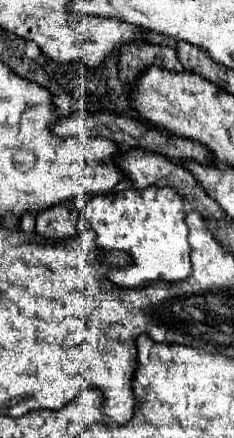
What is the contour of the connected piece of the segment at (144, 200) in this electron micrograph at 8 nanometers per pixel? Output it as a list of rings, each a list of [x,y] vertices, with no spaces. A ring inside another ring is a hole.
[[[148,187],[144,190],[129,189],[106,194],[95,194],[94,199],[86,205],[84,217],[90,227],[96,231],[96,245],[98,249],[108,251],[126,251],[134,261],[124,269],[112,269],[108,279],[120,287],[144,287],[152,281],[180,281],[192,273],[190,265],[190,243],[188,231],[184,223],[184,199],[172,187]]]

